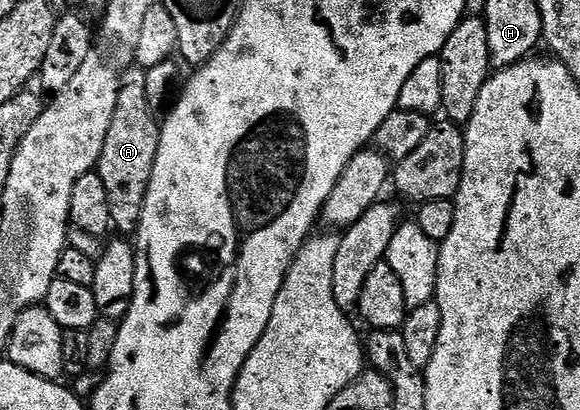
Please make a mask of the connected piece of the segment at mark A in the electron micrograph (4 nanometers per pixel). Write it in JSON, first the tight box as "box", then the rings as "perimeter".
{"box":[96,64,160,236],"perimeter":[[[135,64],[124,72],[120,92],[116,96],[116,112],[112,112],[112,125],[108,128],[108,136],[104,136],[104,148],[100,152],[100,160],[96,167],[100,180],[104,180],[104,192],[108,192],[108,212],[113,229],[118,230],[117,233],[122,236],[133,235],[138,229],[158,151],[160,122],[154,111],[148,108],[148,91],[144,89],[145,83],[146,71],[141,66]]]}

